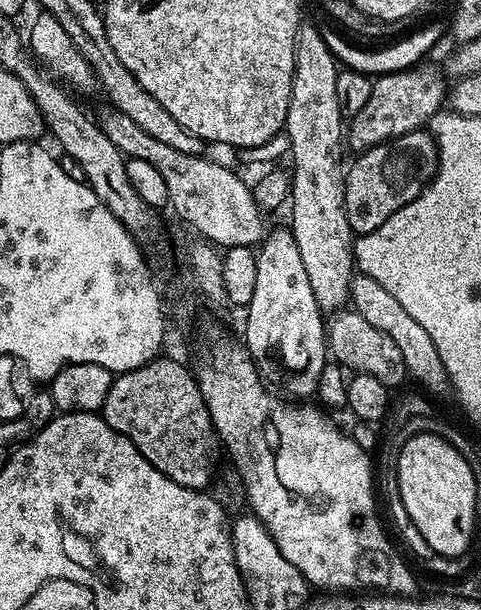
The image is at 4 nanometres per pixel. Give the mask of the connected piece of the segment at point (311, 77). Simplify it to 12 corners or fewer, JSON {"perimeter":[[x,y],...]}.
{"perimeter":[[297,31],[283,132],[291,229],[322,312],[350,301],[355,235],[339,62]]}

